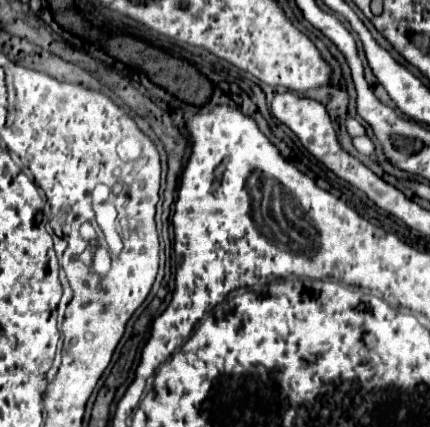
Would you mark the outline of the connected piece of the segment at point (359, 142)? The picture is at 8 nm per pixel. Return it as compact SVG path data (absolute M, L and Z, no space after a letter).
M358 136L358 138L352 138L352 144L354 148L364 154L364 156L374 156L374 144L368 140L368 136Z

